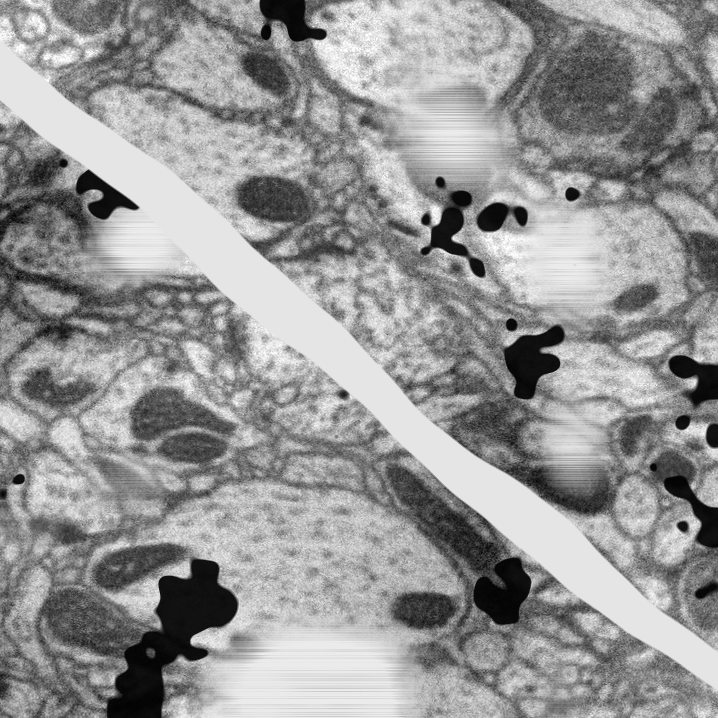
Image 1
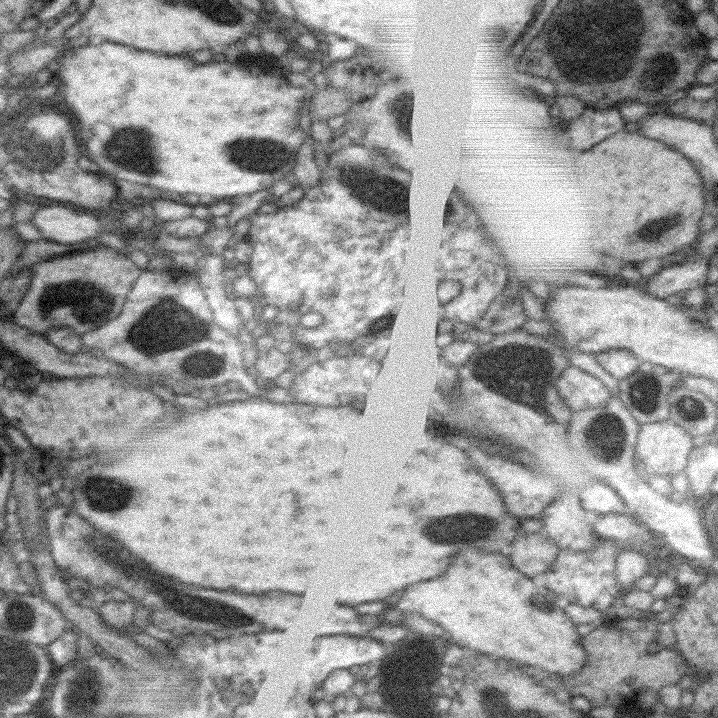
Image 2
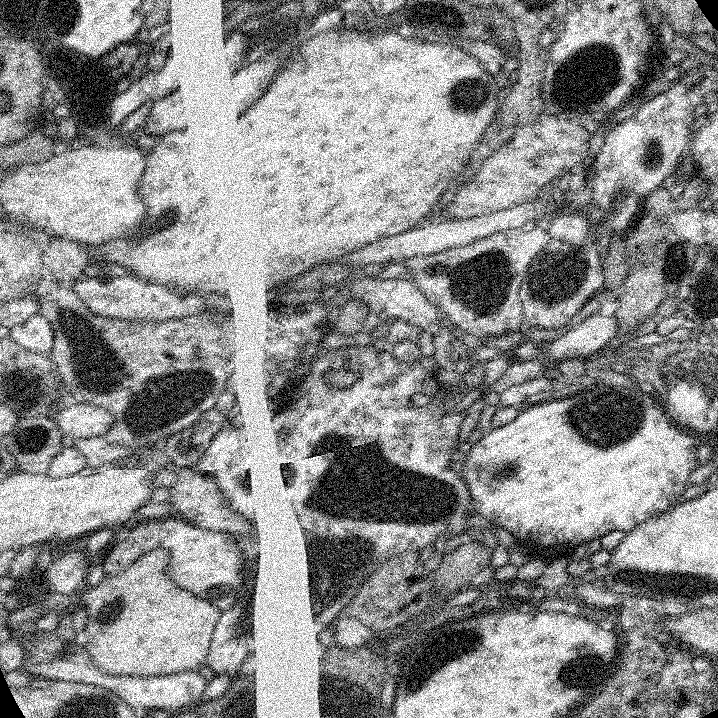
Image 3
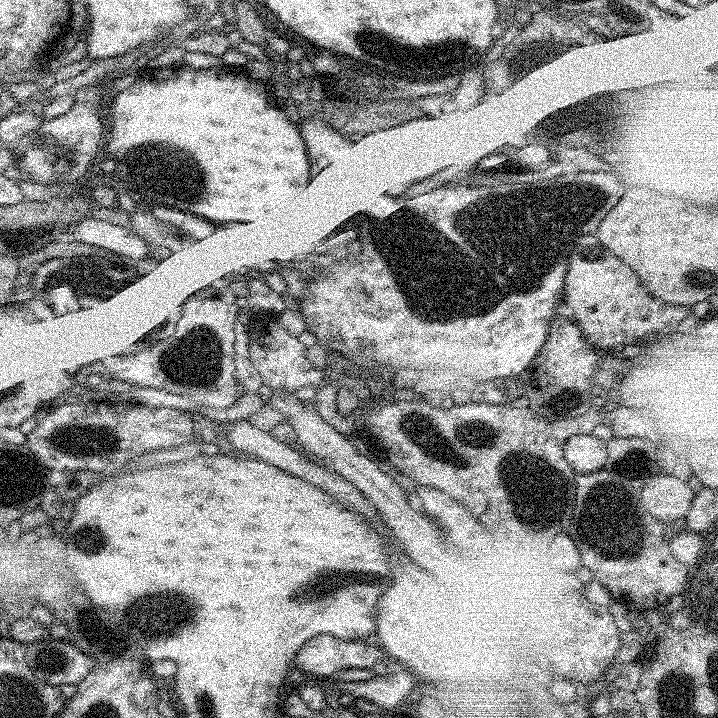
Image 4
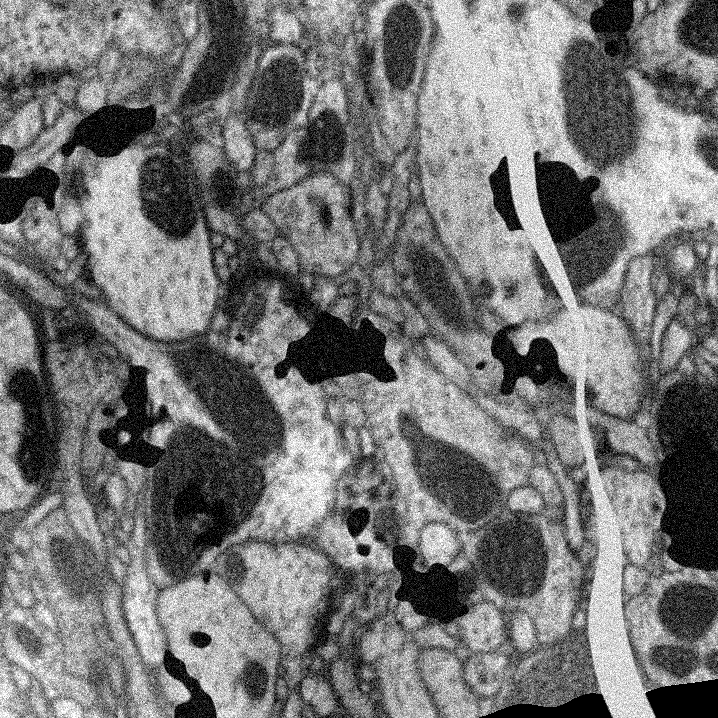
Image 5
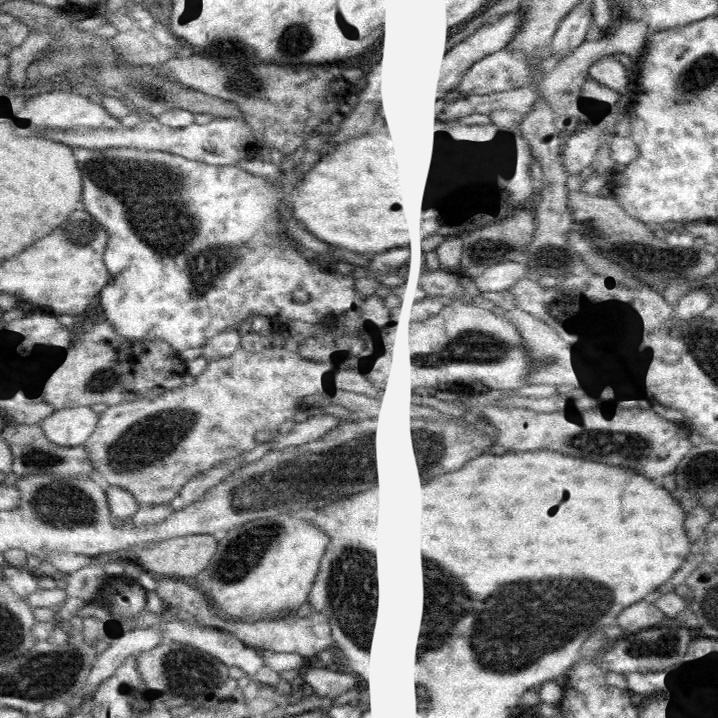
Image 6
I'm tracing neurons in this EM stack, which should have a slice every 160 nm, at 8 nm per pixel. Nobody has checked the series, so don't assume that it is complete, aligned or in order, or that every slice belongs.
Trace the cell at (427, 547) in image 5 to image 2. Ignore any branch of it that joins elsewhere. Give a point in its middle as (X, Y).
(578, 391)

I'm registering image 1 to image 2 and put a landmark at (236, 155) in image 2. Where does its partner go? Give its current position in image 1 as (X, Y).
(265, 202)

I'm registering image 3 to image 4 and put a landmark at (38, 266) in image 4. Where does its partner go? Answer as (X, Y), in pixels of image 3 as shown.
(600, 283)

